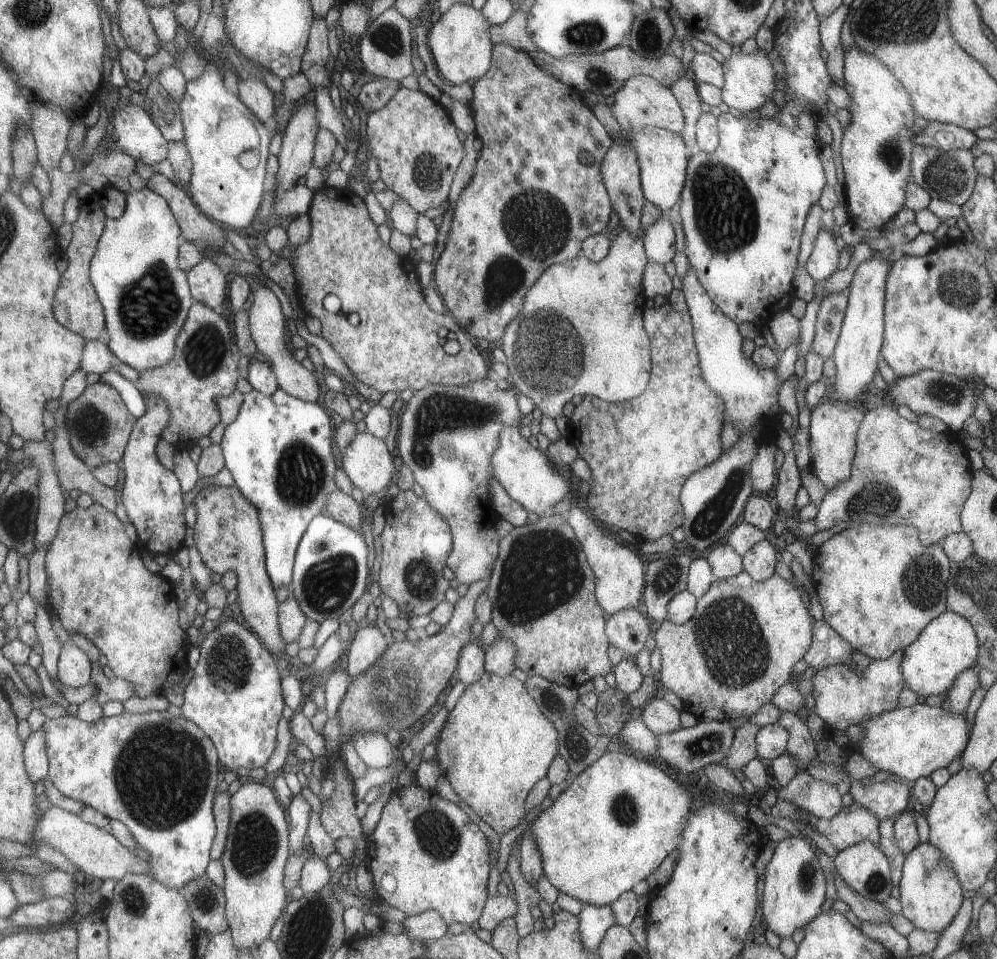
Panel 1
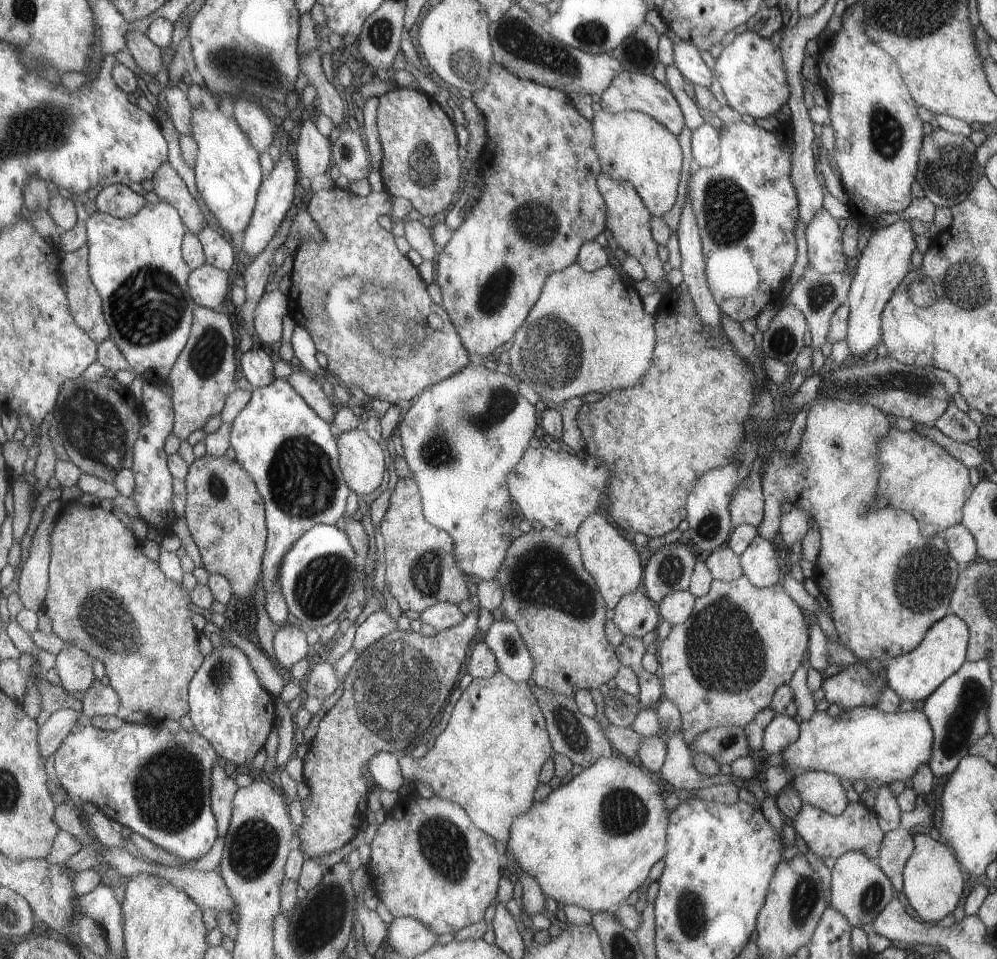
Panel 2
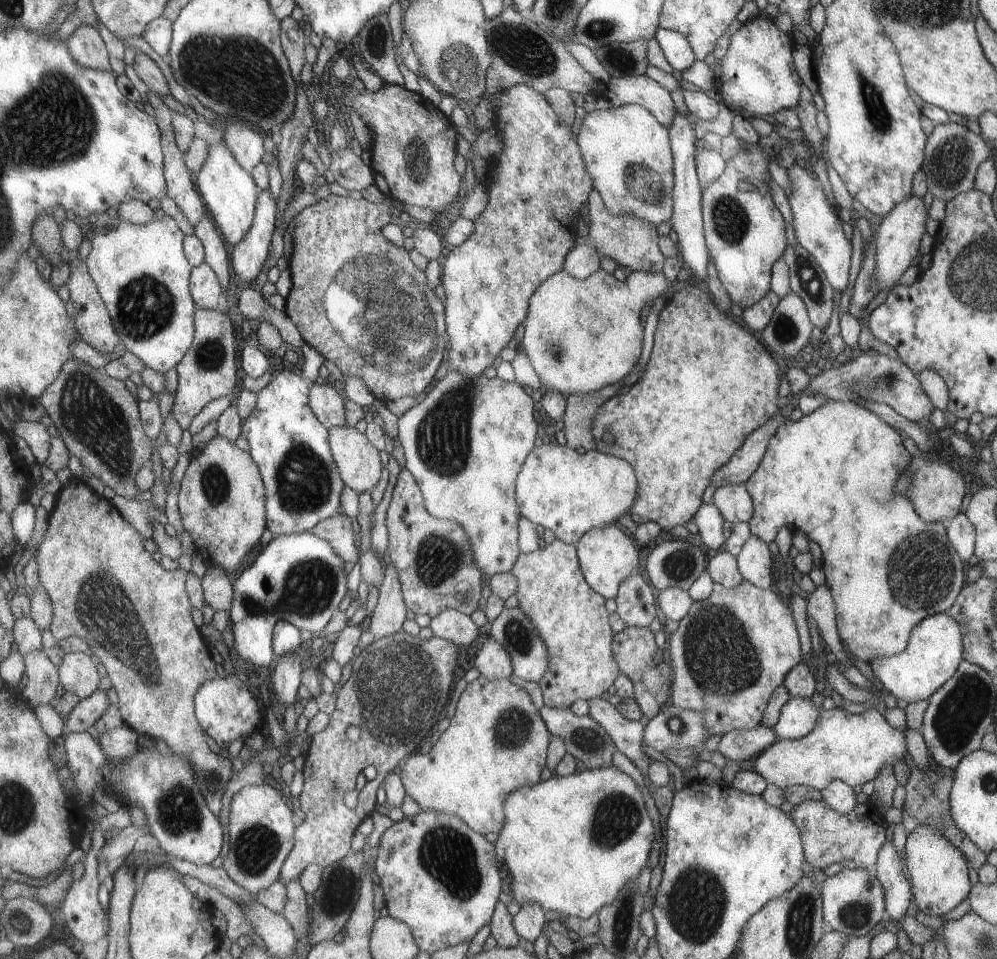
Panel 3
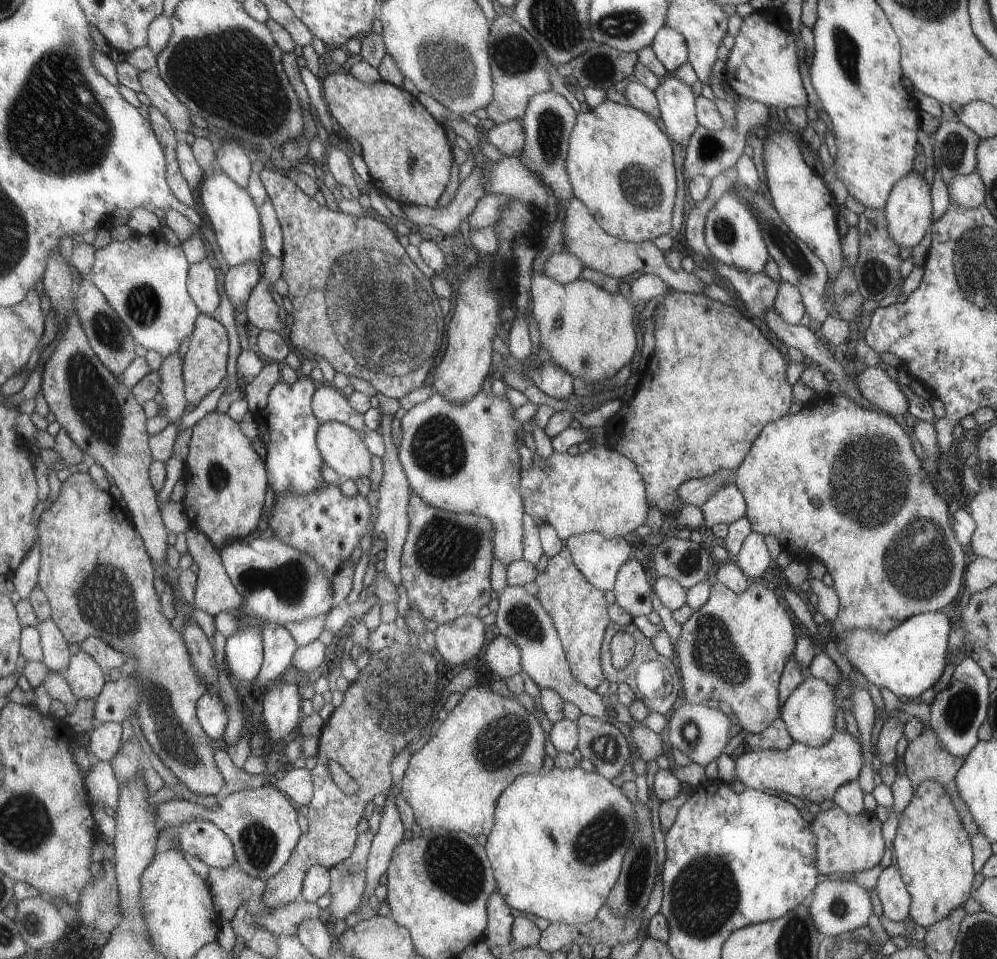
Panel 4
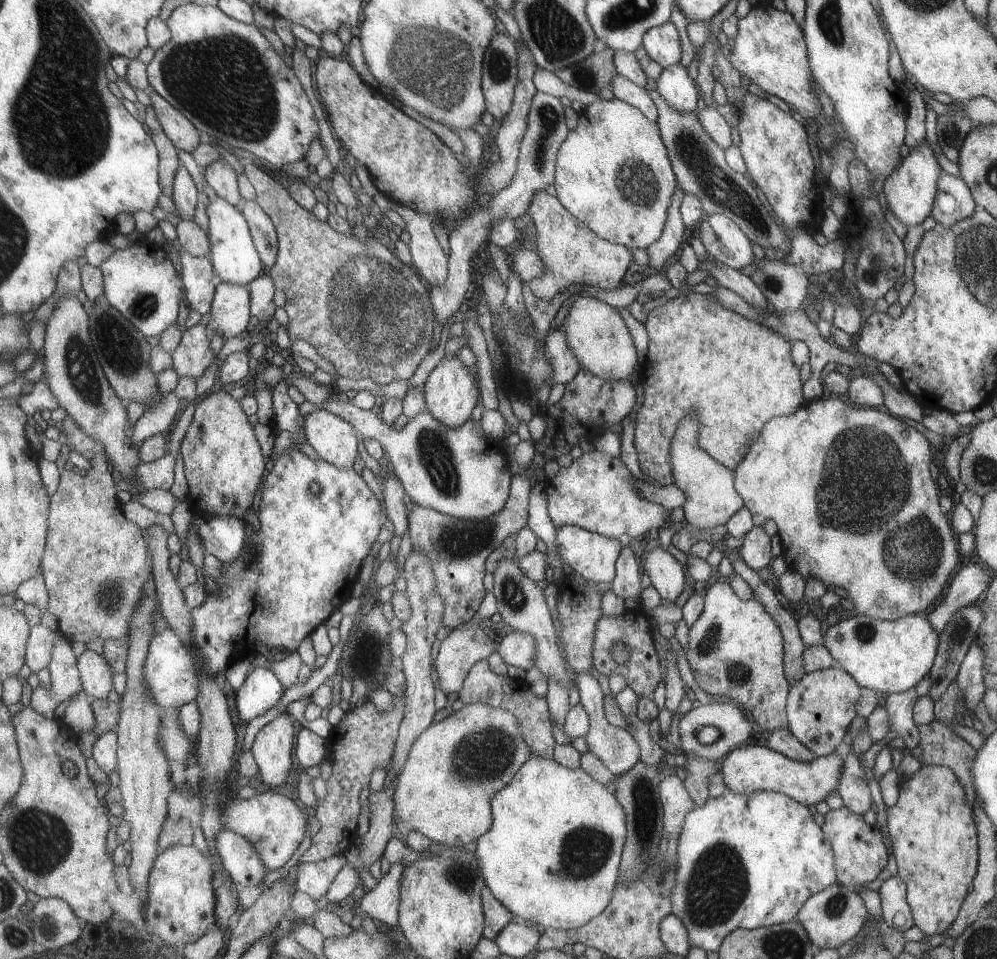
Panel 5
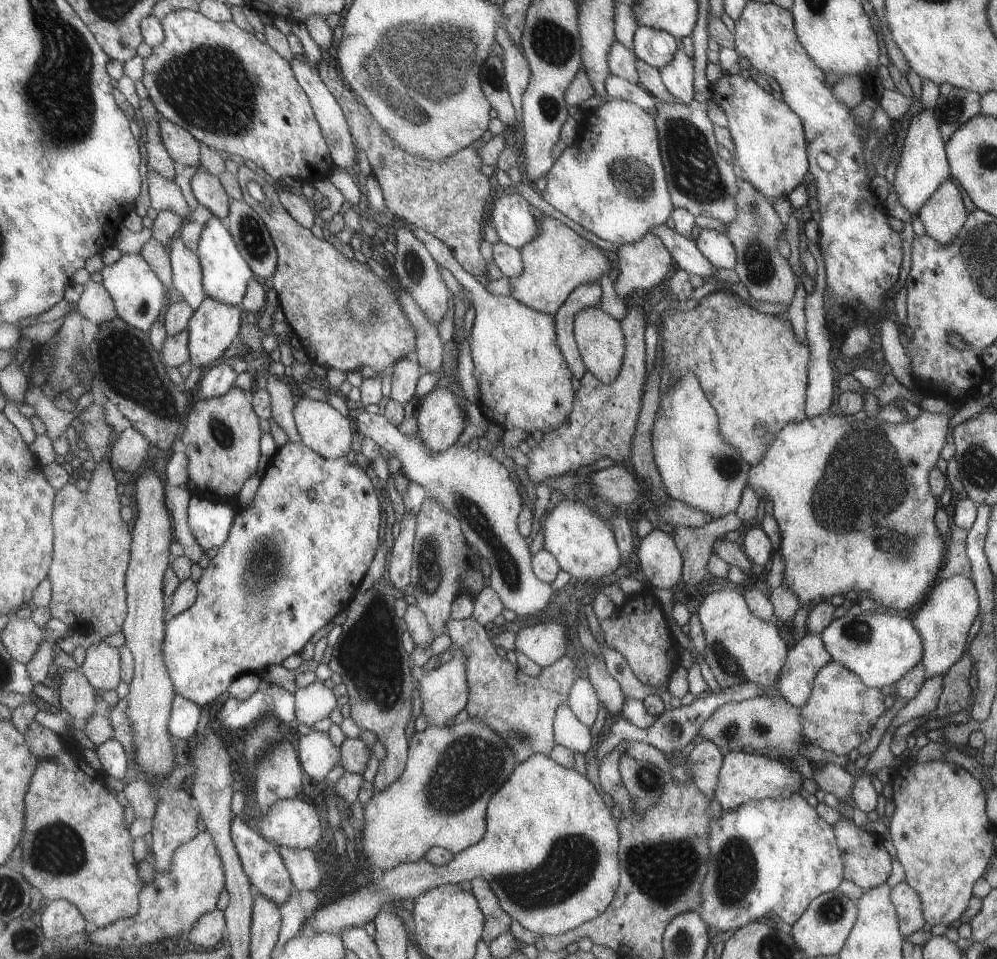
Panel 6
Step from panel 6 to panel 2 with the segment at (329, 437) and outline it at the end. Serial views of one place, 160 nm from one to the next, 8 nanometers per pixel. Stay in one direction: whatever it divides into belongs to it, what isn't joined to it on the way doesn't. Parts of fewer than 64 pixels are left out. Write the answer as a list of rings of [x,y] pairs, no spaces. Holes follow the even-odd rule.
[[[352,430],[339,435],[340,463],[344,477],[359,497],[383,487],[390,450],[374,439],[367,430]]]

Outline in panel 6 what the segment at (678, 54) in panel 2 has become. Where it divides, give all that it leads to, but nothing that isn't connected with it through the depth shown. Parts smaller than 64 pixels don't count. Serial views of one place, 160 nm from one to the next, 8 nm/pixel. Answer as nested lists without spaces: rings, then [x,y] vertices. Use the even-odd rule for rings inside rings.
[[[637,27],[633,32],[631,50],[640,61],[660,69],[675,56],[677,39],[665,31]]]

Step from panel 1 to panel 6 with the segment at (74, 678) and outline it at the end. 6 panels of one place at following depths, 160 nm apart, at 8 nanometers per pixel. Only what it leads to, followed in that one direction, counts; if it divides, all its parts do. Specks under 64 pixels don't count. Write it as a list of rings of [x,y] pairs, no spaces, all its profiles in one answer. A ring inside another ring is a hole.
[[[109,639],[88,648],[86,661],[79,666],[99,690],[117,690],[122,683],[122,654]]]

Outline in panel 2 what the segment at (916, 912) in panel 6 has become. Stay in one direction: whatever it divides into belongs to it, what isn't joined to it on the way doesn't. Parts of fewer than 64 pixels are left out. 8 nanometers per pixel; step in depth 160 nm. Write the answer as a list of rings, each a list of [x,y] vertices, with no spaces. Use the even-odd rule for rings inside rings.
[[[902,828],[886,831],[880,842],[877,866],[890,878],[895,895],[903,890],[903,870],[912,856],[914,838]]]

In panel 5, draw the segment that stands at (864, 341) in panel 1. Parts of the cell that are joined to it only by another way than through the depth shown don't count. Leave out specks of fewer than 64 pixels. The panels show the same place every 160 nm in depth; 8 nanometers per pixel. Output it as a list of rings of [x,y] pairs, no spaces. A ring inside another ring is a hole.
[[[921,141],[916,146],[909,148],[908,154],[901,159],[901,164],[885,178],[881,195],[886,200],[888,208],[897,217],[897,220],[911,226],[921,224],[923,218],[932,212],[931,202],[936,196],[935,182],[939,180],[939,164],[933,156],[933,150],[929,148],[929,143]]]

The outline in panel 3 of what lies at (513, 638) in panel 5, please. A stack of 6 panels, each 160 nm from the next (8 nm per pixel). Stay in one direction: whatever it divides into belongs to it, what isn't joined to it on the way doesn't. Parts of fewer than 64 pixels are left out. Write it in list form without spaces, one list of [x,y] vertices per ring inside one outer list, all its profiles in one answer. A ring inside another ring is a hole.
[[[491,637],[477,652],[475,668],[488,679],[503,680],[514,675],[514,664],[509,651]]]

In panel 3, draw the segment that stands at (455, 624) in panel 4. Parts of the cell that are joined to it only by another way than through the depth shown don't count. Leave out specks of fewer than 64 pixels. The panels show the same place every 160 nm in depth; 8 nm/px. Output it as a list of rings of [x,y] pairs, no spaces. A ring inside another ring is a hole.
[[[457,609],[444,610],[431,620],[433,636],[439,637],[459,646],[469,646],[479,638],[479,626],[468,614]]]

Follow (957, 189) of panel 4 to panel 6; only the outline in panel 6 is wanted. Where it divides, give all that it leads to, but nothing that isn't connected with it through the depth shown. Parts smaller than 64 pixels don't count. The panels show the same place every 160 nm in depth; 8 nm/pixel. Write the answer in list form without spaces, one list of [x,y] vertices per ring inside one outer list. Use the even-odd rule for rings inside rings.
[[[950,178],[941,182],[914,217],[921,220],[924,234],[939,244],[945,246],[953,242],[957,231],[965,222],[966,214],[961,194]]]

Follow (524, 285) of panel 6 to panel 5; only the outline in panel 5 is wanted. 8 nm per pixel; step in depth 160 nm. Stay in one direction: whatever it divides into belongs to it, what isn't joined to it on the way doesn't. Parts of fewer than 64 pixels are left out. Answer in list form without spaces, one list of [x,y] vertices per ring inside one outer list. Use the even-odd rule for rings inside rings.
[[[544,189],[533,194],[528,211],[536,230],[534,251],[543,263],[542,275],[533,278],[529,286],[533,296],[539,298],[542,305],[546,305],[558,291],[571,284],[589,285],[603,290],[619,286],[627,265],[632,261],[627,248],[599,238]]]

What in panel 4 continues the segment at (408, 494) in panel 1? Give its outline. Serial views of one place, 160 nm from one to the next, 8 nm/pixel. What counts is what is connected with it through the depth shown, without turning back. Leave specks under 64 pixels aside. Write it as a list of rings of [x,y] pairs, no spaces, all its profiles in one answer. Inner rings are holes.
[[[413,492],[409,503],[410,527],[402,552],[402,583],[409,602],[439,625],[462,616],[477,616],[491,602],[491,566],[496,528],[486,516],[454,513],[425,502]]]

